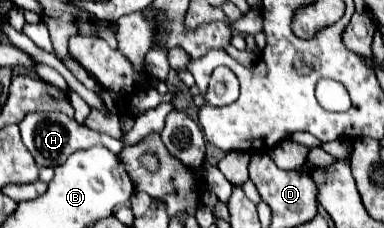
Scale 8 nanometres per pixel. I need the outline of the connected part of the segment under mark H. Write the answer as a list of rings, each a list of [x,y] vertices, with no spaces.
[[[30,113],[20,123],[20,133],[22,133],[24,145],[34,155],[34,159],[40,167],[58,167],[72,153],[76,153],[80,149],[90,149],[94,145],[104,145],[106,149],[110,149],[116,155],[122,149],[122,143],[118,139],[114,139],[110,135],[104,135],[104,133],[98,133],[98,131],[92,131],[90,127],[78,125],[74,119],[66,117],[64,113]]]

